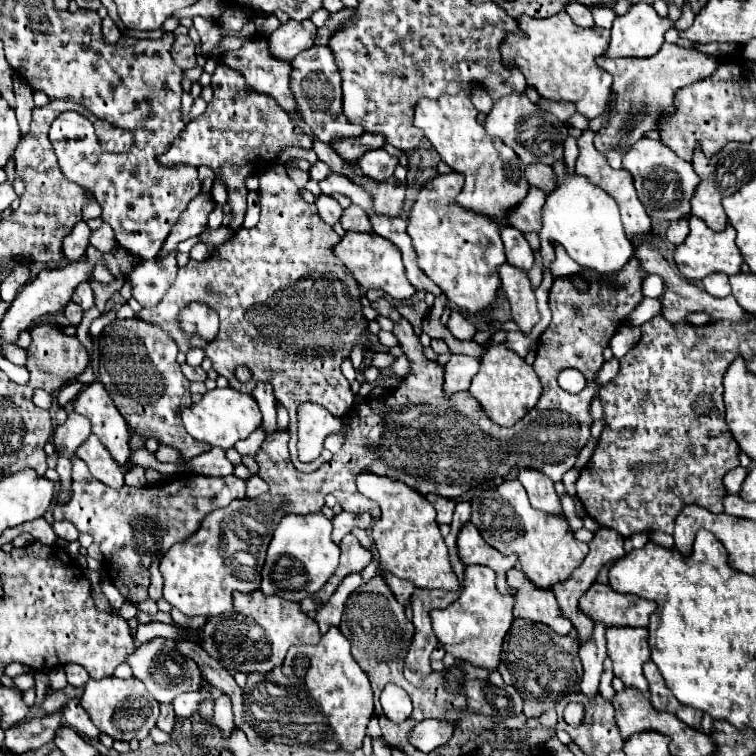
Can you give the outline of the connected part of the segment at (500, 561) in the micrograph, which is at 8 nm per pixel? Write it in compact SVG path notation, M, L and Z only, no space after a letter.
M465 522L457 536L457 556L463 564L481 564L497 574L497 590L501 594L511 594L513 590L507 586L505 572L515 566L517 556L503 556L495 548L491 548L473 526L473 522Z

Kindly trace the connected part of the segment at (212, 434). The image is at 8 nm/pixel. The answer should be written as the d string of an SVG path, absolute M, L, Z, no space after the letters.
M231 386L227 388L215 388L203 396L201 402L189 406L181 414L185 430L195 438L209 442L211 446L219 446L223 450L229 450L235 446L235 442L249 438L249 434L261 426L261 412L251 394L243 394L233 390Z

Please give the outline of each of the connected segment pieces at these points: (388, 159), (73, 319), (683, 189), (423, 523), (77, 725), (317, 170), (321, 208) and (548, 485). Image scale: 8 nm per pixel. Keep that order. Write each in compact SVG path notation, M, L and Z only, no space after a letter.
M373 150L373 152L367 152L357 164L371 178L377 178L379 182L385 182L387 178L393 176L393 170L399 162L397 162L397 156L391 156L385 150Z
M69 302L69 304L65 306L65 318L67 318L67 322L69 322L71 326L79 326L79 322L81 322L81 318L83 318L81 306L75 304L75 302Z
M643 138L629 150L629 154L625 154L623 168L631 172L639 200L643 202L651 220L681 220L691 214L691 198L701 178L695 174L693 166L677 158L671 148L659 140Z
M361 474L357 478L357 488L363 496L375 500L381 508L381 518L371 528L371 538L379 554L381 570L407 580L417 588L459 592L461 582L449 562L449 552L435 522L433 506L425 502L425 498L415 490L409 490L405 484L373 474Z
M73 698L73 700L69 700L69 702L65 704L65 708L63 708L63 718L65 718L65 722L67 722L73 730L81 732L85 738L95 740L95 738L99 736L97 726L93 726L91 718L85 714L85 710L83 710L83 706L81 706L81 702L79 702L77 698Z
M320 160L316 161L309 170L310 178L320 182L332 173L332 170Z
M321 194L321 196L317 198L317 204L315 204L315 206L317 206L317 212L319 212L319 216L323 218L323 222L327 222L329 226L333 226L333 224L339 222L343 208L341 208L333 198Z
M519 470L519 480L525 486L533 508L553 516L563 516L563 508L559 502L559 494L553 488L553 480L545 478L541 472L535 470Z

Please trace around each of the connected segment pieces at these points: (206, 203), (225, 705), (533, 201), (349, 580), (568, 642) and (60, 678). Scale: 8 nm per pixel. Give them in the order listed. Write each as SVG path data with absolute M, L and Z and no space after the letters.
M199 194L187 206L187 210L181 214L179 222L173 226L169 238L165 240L165 252L171 252L171 250L177 248L179 242L205 232L207 216L213 212L213 208L215 208L215 202L213 202L211 194Z
M221 696L215 702L215 714L213 714L213 724L223 730L223 732L231 732L235 728L233 724L233 710L231 710L231 700L229 696Z
M531 186L529 194L525 196L525 200L521 202L521 206L517 206L517 210L513 210L513 214L509 214L507 222L511 226L515 226L517 230L525 232L539 232L541 230L541 210L545 204L545 194Z
M349 574L347 578L343 578L343 582L337 586L337 590L333 592L331 600L317 612L315 622L319 624L321 634L325 634L331 626L339 626L341 622L341 614L345 608L345 600L349 598L349 594L361 584L361 574Z
M513 620L509 634L503 642L499 674L505 684L517 688L525 700L525 716L535 718L547 708L553 708L561 696L577 690L581 682L581 660L579 658L579 634L573 628L567 636L559 636L545 624Z
M53 668L49 672L49 680L51 680L51 690L61 690L67 686L67 678L65 678L63 668Z

